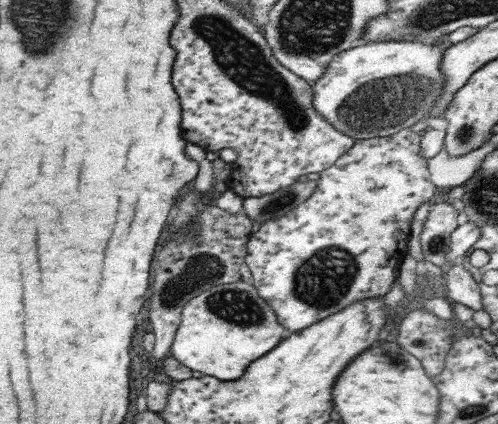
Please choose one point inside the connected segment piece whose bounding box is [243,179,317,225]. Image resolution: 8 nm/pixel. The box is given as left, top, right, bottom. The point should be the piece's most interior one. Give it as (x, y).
(260, 209)

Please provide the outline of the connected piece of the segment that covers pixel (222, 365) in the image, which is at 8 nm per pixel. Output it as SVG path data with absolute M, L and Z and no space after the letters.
M219 284L185 304L171 356L203 375L224 381L239 380L252 363L269 355L292 334L277 319L275 309L261 297L255 284Z

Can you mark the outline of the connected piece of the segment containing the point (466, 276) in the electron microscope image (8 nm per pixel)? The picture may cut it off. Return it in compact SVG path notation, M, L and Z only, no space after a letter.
M456 262L444 269L441 280L445 283L446 298L449 302L459 302L471 310L482 310L481 293L469 272Z

